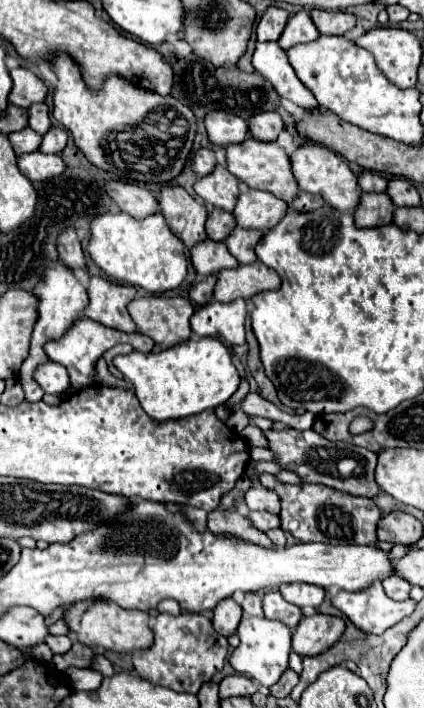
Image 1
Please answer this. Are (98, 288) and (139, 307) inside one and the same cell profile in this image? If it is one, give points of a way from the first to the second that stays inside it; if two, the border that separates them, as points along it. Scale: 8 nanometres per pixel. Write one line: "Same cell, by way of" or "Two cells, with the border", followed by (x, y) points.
Two cells, with the border (137, 297), (127, 305), (128, 312), (137, 326), (137, 331)

